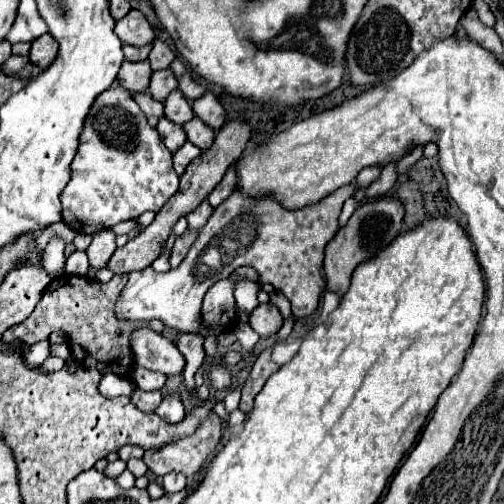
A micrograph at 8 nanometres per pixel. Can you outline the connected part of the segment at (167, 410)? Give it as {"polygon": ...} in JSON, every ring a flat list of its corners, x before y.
{"polygon":[[169,393,163,397,161,405,155,409,157,415,161,415,165,421,169,423,179,423,185,417,185,409,181,403,181,397,177,393]]}

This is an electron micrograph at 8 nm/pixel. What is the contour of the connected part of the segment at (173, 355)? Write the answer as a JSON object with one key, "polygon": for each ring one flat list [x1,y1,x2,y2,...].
{"polygon":[[141,327,131,333,131,351,135,363,149,371,177,375,185,367,185,357,179,349,149,327]]}

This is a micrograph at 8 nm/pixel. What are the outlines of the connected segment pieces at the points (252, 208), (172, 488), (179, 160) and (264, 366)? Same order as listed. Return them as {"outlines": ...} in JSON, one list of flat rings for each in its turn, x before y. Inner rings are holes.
{"outlines":[[[345,185,339,191,331,193,323,201,311,207,303,207,299,211,283,211,275,199,243,199,239,191,233,191,229,199,225,199,219,207,213,209,209,221,199,229,199,235,195,243,191,245,189,253,185,255,183,263,177,269,171,269,167,273,155,273,151,267,143,271,129,273,129,281,123,289,123,295,117,303,117,315,121,319,131,321,149,321,149,319,161,319,167,327,173,327,183,333,197,333,201,325,201,303,207,289,217,283,219,279,227,279,237,267,253,267,257,271,259,285,271,283,277,291,281,291,293,305,295,317,307,317,317,309,319,295,325,291,325,279,323,279,323,253,325,245,335,237,337,233,337,219,341,213,341,207,345,199,349,199,355,193,353,185]],[[167,473,163,477,163,487,167,493,179,493,187,487,187,477,179,475,179,473]],[[185,143,179,151,175,151,173,153,173,169,177,171,177,175,183,175,183,171,185,171,185,167,195,159,195,157,199,157,201,155,201,151,199,151,199,147,195,147,193,143]],[[265,349,265,351,259,355,257,363,253,365,253,369,249,371,249,377,247,377,247,381,245,381,243,389,241,389,241,405,239,405,239,409,241,409,245,415,247,415,247,413,251,411,251,407,253,407,255,395,263,389,265,381,269,379,269,375,275,373,277,369,279,369,279,367,271,361,271,349]]]}

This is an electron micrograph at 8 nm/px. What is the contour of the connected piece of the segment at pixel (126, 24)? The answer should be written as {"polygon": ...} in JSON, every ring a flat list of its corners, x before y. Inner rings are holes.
{"polygon":[[131,9,123,19,115,23,117,37,127,45,147,45,155,39,155,33,141,11]]}

